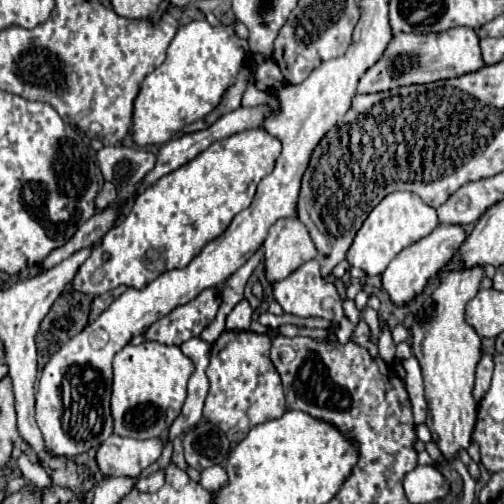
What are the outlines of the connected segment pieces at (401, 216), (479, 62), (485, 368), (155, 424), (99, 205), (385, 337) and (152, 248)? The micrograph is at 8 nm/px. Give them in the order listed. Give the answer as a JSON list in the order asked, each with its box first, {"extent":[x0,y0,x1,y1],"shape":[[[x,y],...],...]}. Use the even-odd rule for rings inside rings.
[{"extent":[348,191,438,277],"shape":[[[396,191],[390,193],[388,197],[384,197],[374,211],[368,215],[368,219],[364,221],[364,225],[360,227],[360,231],[354,237],[352,247],[348,249],[348,263],[352,267],[362,269],[368,277],[374,275],[382,275],[384,269],[388,267],[388,263],[406,247],[418,243],[422,237],[430,235],[434,229],[438,227],[438,217],[436,211],[428,205],[424,205],[420,201],[420,197],[416,197],[416,193],[406,193],[406,191]]]},{"extent":[358,27,484,93],"shape":[[[454,27],[440,33],[396,33],[380,61],[376,61],[360,79],[358,93],[390,91],[402,85],[424,85],[440,79],[454,79],[476,73],[484,67],[480,37],[472,27]]]},{"extent":[474,355,494,401],"shape":[[[484,355],[476,367],[476,385],[474,385],[474,397],[476,401],[480,401],[480,397],[484,397],[484,393],[488,391],[490,379],[492,379],[492,371],[494,371],[494,361],[492,355]]]},{"extent":[112,341,192,439],"shape":[[[146,341],[142,345],[126,345],[118,351],[114,357],[112,385],[114,433],[134,439],[162,437],[180,415],[192,371],[192,361],[176,345],[168,347],[156,341]]]},{"extent":[96,183,116,211],"shape":[[[104,183],[102,191],[100,191],[98,197],[96,197],[96,209],[98,209],[98,211],[104,211],[104,209],[108,209],[114,201],[116,201],[116,187],[114,187],[112,183]]]},{"extent":[378,329,396,365],"shape":[[[382,329],[382,335],[378,339],[378,349],[380,349],[380,359],[388,365],[394,365],[394,351],[396,351],[396,345],[392,343],[392,337],[390,337],[390,331],[388,329]]]},{"extent":[72,127,282,295],"shape":[[[260,127],[246,129],[212,143],[206,151],[196,155],[192,161],[164,175],[156,185],[148,187],[142,195],[136,197],[128,217],[122,219],[118,225],[114,225],[102,237],[100,247],[96,245],[92,251],[92,257],[78,269],[72,281],[72,289],[86,295],[102,295],[118,285],[140,289],[148,281],[152,281],[152,277],[158,277],[164,271],[188,265],[188,261],[192,261],[192,257],[196,257],[206,243],[210,243],[212,239],[216,239],[218,235],[226,231],[234,215],[250,207],[256,193],[256,185],[260,183],[262,177],[272,173],[274,163],[280,157],[280,151],[282,151],[280,141]]]}]

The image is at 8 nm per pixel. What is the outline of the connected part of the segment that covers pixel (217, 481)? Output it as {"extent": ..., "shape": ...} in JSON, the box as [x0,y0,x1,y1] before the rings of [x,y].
{"extent":[200,465,228,493],"shape":[[[214,465],[214,467],[208,467],[208,469],[202,469],[200,471],[200,485],[204,489],[208,489],[210,493],[218,491],[224,485],[226,479],[228,477],[224,473],[224,467],[220,467],[220,465]]]}

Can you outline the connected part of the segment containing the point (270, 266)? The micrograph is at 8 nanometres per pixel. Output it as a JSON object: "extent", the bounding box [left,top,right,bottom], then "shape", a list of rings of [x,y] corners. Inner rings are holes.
{"extent":[264,217,316,281],"shape":[[[288,217],[280,219],[270,227],[264,241],[266,257],[266,277],[270,281],[280,281],[302,263],[316,257],[316,247],[308,235],[308,229],[300,219]]]}

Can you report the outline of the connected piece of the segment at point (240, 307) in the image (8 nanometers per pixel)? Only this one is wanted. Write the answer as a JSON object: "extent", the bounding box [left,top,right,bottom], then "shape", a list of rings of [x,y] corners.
{"extent":[226,299,252,331],"shape":[[[244,299],[226,317],[226,329],[228,331],[248,331],[250,329],[250,321],[252,321],[252,309],[250,309],[248,301]]]}

